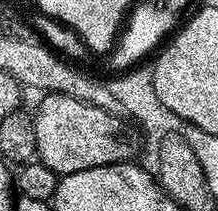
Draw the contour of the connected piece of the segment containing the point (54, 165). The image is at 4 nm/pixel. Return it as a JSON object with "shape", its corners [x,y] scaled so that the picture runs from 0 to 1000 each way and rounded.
{"shape":[[[216,441],[183,460],[197,464],[179,502],[151,517],[170,640],[161,720],[174,758],[243,815],[284,829],[633,749],[619,739],[638,725],[642,635],[619,611],[624,635],[583,611],[583,573],[564,555],[463,526],[463,507],[427,507],[427,488],[390,488],[294,441]]]}

